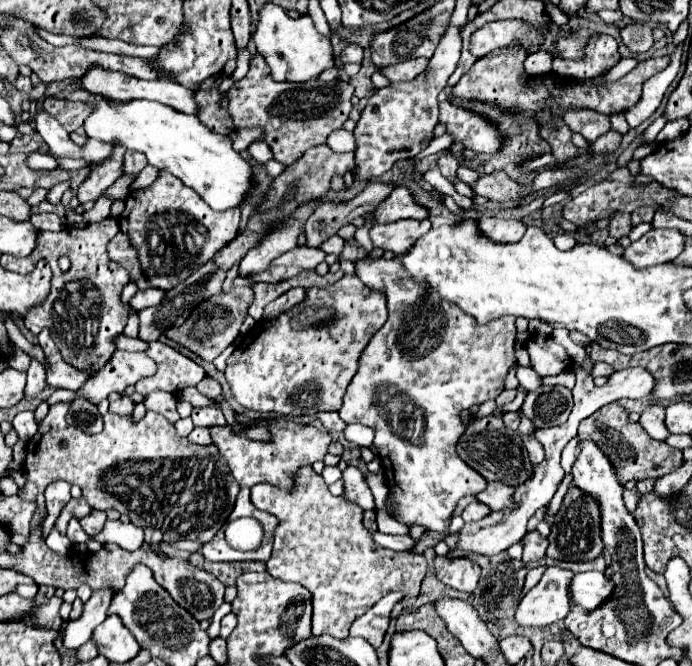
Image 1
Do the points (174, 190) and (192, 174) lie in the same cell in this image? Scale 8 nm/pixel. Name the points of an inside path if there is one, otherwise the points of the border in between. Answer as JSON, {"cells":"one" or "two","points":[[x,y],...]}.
{"cells":"two","points":[[160,171],[170,172],[186,187],[192,188],[214,211],[224,212],[231,208],[240,209]]}

